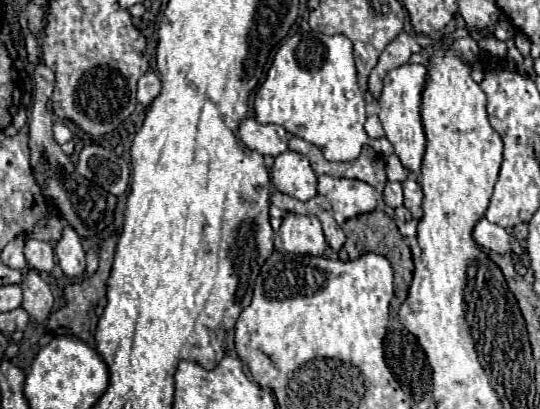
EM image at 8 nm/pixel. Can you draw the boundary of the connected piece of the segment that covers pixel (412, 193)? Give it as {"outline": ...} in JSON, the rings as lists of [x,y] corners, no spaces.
{"outline":[[[409,176],[405,182],[403,182],[403,190],[405,190],[405,206],[409,208],[409,212],[413,214],[413,218],[421,218],[423,216],[423,210],[421,210],[421,202],[423,202],[423,190],[417,182],[415,176]]]}

